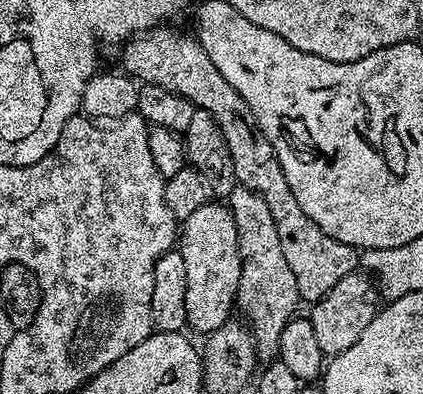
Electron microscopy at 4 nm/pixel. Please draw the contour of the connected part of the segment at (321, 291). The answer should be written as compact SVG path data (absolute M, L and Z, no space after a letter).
M173 26L151 28L126 40L120 49L120 67L138 81L163 86L187 98L196 108L213 115L223 130L223 136L227 138L238 185L247 185L255 190L265 199L267 206L271 206L271 218L275 218L277 223L283 255L287 258L287 266L291 266L291 274L295 274L295 286L299 286L302 301L321 300L327 290L338 285L358 267L358 249L331 238L331 234L323 234L323 230L319 230L319 226L307 218L303 206L299 206L295 194L291 194L291 186L287 186L287 174L283 174L283 166L279 166L279 158L268 136L259 130L251 114L251 106L243 102L243 94L239 94L239 90L231 86L223 74L219 74L215 62L207 58L207 50L203 50L197 39L190 33L188 36L169 27Z

